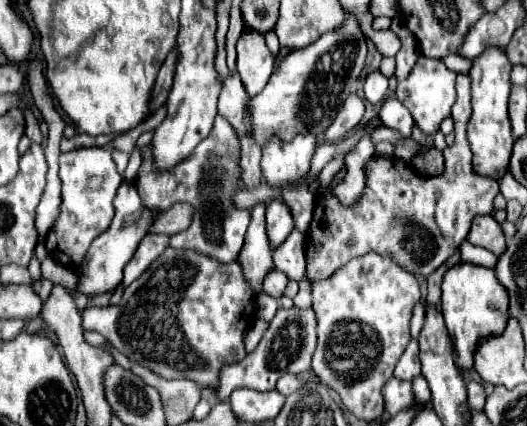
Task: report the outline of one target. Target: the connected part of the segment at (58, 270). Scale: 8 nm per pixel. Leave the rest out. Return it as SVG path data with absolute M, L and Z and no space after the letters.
M50 255L42 261L42 279L48 279L48 281L52 281L54 285L62 285L64 289L68 289L70 295L72 295L72 299L74 299L74 303L76 303L76 299L78 299L78 305L80 305L78 311L82 311L82 309L86 307L86 301L88 301L88 299L82 297L82 295L76 295L74 271L68 269L68 267L64 267L62 263L56 263Z

